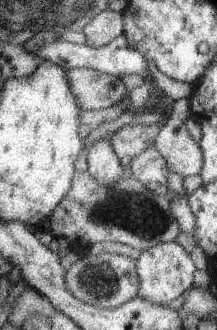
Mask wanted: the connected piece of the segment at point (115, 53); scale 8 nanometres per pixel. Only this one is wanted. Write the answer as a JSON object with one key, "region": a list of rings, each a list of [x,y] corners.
{"region":[[[123,34],[116,37],[114,41],[110,41],[110,44],[106,45],[106,47],[100,47],[100,49],[88,47],[86,44],[77,45],[57,40],[50,43],[50,45],[46,45],[46,47],[40,47],[40,49],[36,51],[36,56],[39,59],[46,59],[46,61],[50,61],[50,63],[57,64],[59,67],[64,67],[68,71],[72,68],[86,68],[117,76],[120,79],[128,74],[136,74],[149,78],[150,69],[148,69],[146,59],[144,59],[140,51],[136,51],[136,49],[130,47],[128,39],[126,39]]]}

